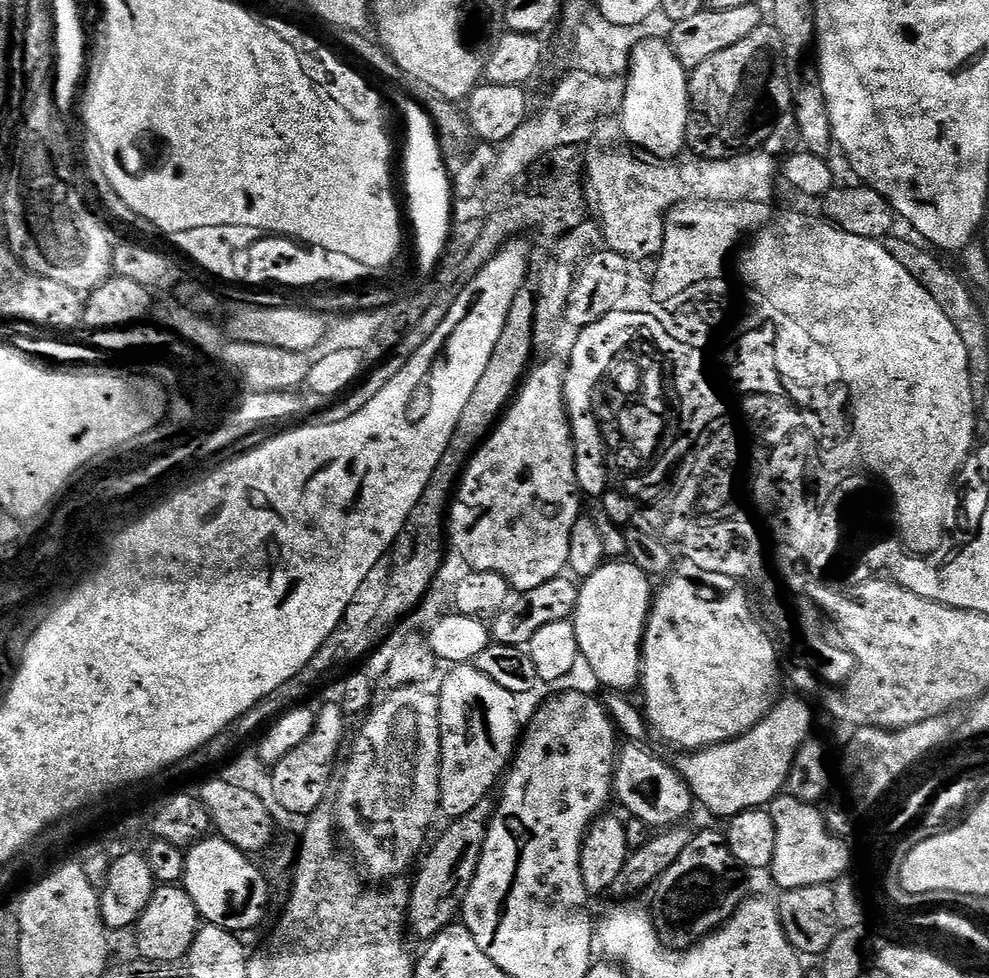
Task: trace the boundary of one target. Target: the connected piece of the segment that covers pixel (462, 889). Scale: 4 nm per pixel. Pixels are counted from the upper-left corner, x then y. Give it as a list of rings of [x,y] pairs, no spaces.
[[[486,799],[478,802],[470,814],[455,817],[449,823],[452,825],[436,841],[433,839],[423,853],[415,869],[416,877],[410,880],[406,917],[411,935],[416,935],[421,942],[433,940],[443,928],[447,928],[461,915],[466,890],[470,890],[474,870],[478,868],[478,858],[482,858],[482,846],[486,842],[486,830],[488,821],[492,819],[493,807],[493,801]]]

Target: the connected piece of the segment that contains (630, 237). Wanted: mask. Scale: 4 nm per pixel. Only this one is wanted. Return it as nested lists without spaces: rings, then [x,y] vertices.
[[[615,115],[598,122],[584,146],[583,157],[584,176],[598,204],[605,247],[622,254],[630,262],[655,259],[664,245],[664,217],[668,210],[687,203],[693,195],[685,172],[683,174],[674,162],[640,157]]]

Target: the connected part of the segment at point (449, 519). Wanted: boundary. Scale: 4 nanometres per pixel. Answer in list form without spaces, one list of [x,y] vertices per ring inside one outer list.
[[[548,360],[531,369],[525,375],[510,407],[503,413],[502,419],[495,425],[494,431],[485,439],[484,443],[476,449],[469,459],[454,492],[454,499],[450,504],[450,511],[446,516],[446,528],[450,533],[450,544],[456,547],[456,552],[468,563],[467,567],[473,572],[493,572],[506,578],[509,589],[517,593],[529,592],[542,582],[550,582],[556,576],[565,575],[570,558],[570,534],[574,530],[576,521],[581,519],[580,500],[581,493],[576,487],[576,467],[574,466],[574,450],[572,446],[572,428],[568,425],[568,410],[564,406],[564,368],[556,360]]]

